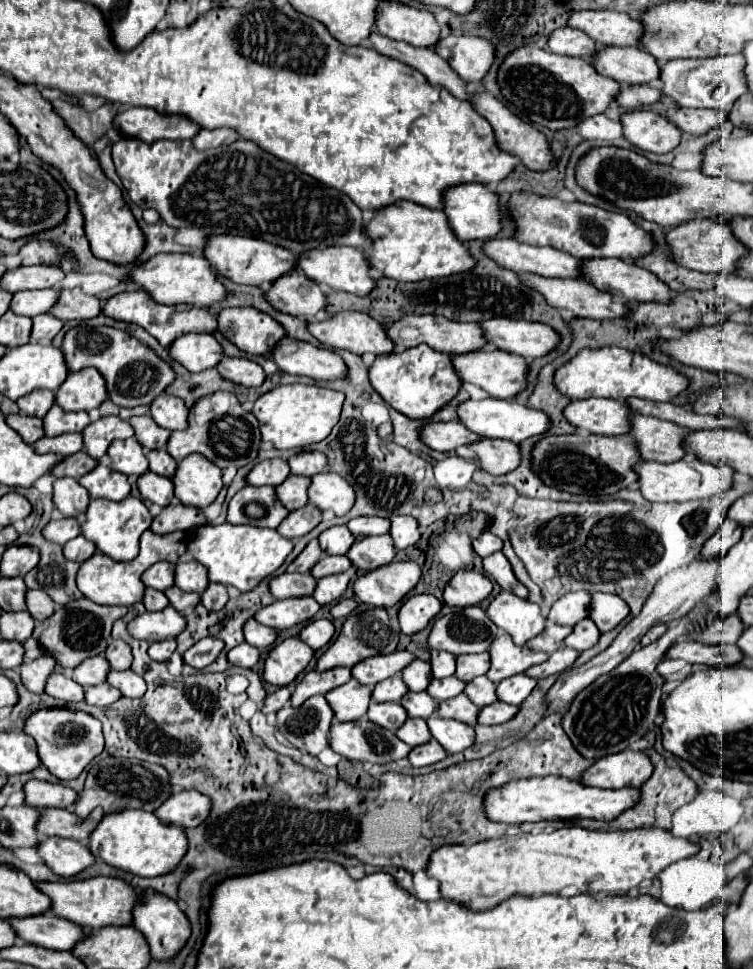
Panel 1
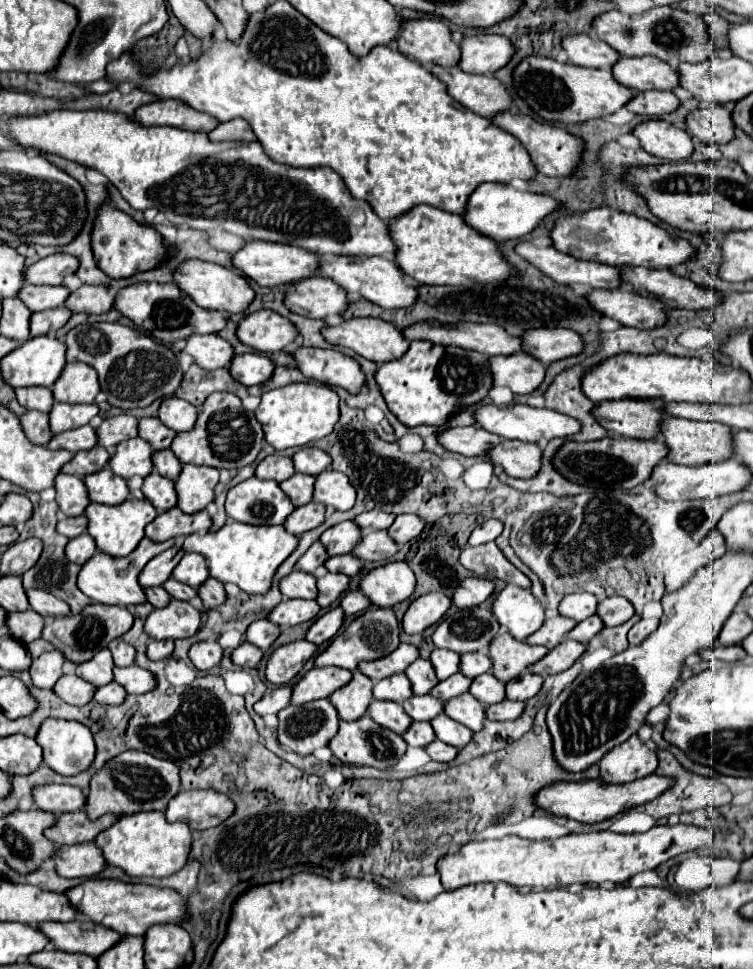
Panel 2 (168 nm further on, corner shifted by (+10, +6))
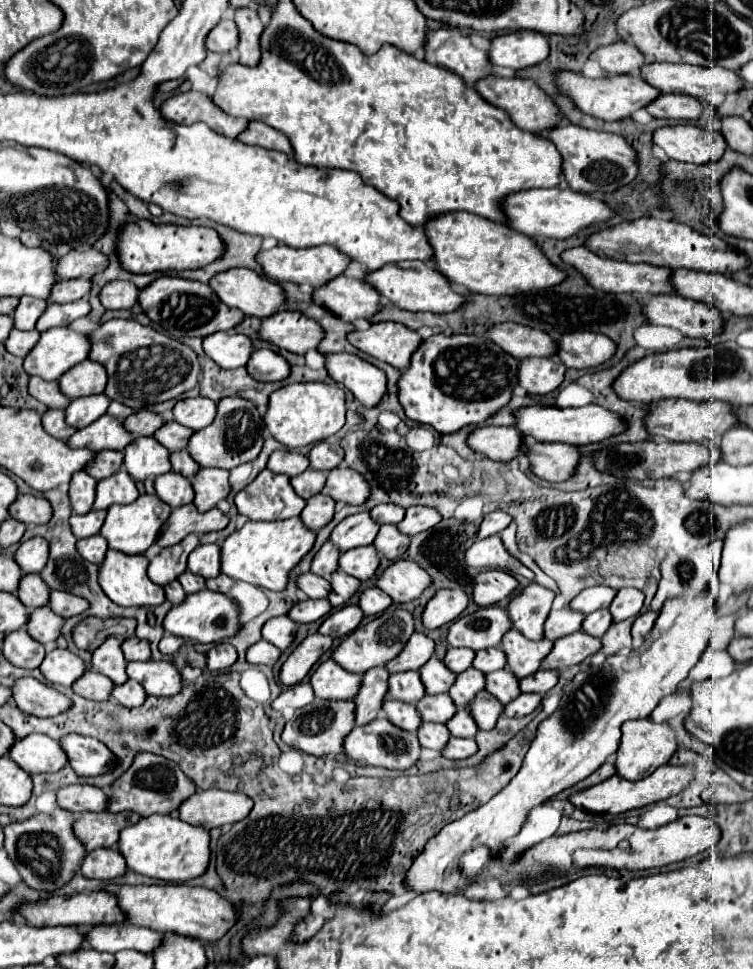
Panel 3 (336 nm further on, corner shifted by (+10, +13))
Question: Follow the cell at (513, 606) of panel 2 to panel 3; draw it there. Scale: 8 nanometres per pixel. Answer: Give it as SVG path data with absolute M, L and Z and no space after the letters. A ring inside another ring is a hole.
M529 583L507 603L507 615L513 627L527 639L539 641L543 637L543 623L551 609L553 597L555 593L551 589L545 589L539 583Z

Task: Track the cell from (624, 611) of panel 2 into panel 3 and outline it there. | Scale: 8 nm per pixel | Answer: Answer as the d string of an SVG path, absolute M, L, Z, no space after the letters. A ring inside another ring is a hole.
M619 589L609 607L613 621L625 621L629 617L639 615L643 607L643 599L645 595L639 589Z

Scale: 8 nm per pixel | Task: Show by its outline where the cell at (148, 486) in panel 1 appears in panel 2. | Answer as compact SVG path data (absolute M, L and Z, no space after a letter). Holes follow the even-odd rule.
M151 472L151 474L145 478L143 494L145 494L145 498L147 498L159 512L165 512L165 510L171 510L171 508L177 506L175 482L163 478L163 476L157 474L157 472Z

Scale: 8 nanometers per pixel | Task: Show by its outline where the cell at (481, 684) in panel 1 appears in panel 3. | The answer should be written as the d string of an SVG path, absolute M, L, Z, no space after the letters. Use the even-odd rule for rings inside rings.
M499 669L493 673L485 675L485 689L495 695L499 701L503 701L503 705L507 701L513 701L521 691L519 691L519 679L507 671L507 669Z

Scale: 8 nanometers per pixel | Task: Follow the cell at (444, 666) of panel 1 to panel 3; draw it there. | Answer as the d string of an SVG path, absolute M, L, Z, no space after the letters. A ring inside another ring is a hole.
M449 647L447 653L445 653L443 663L445 663L445 667L451 669L453 673L461 673L463 669L471 667L473 655L475 655L473 649L455 649L455 647Z

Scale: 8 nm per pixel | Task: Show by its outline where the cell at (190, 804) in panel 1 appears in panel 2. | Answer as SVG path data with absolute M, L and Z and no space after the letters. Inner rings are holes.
M181 790L167 806L165 816L169 822L185 822L191 830L207 830L223 824L235 804L215 790Z

